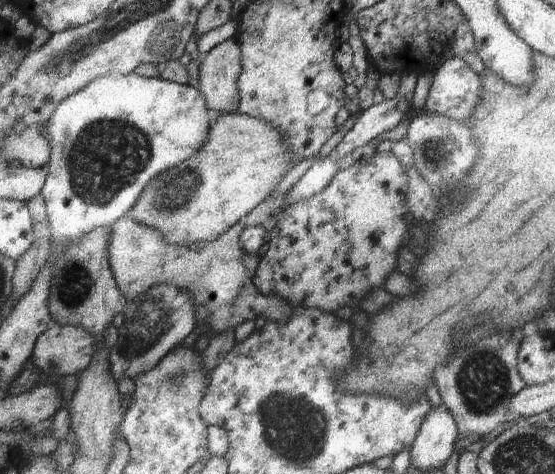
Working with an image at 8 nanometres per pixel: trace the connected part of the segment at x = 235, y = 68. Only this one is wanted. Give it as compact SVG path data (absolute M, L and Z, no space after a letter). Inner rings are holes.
M236 37L220 43L212 49L199 65L200 92L208 101L209 109L215 109L222 114L237 114L240 110L240 89L238 79L242 72L242 49L240 40Z

